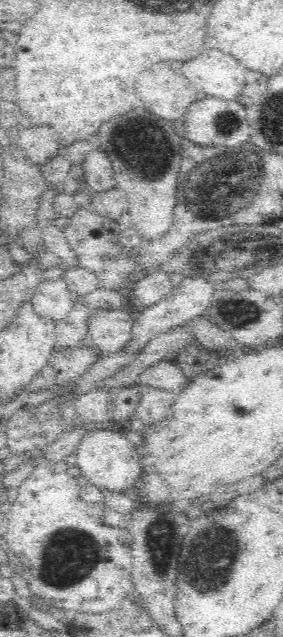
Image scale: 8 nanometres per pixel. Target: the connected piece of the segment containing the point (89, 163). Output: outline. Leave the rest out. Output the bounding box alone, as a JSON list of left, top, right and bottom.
[82,151,116,190]

